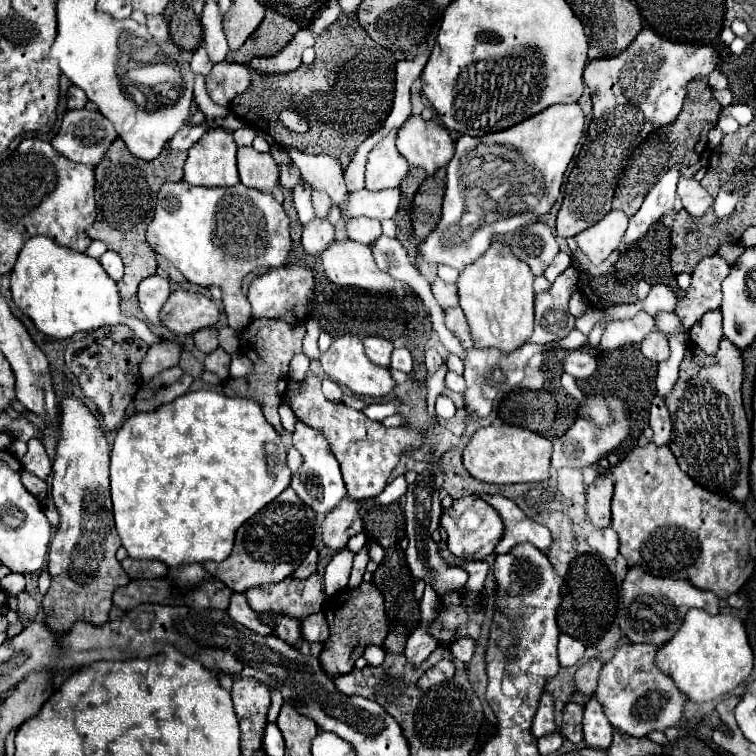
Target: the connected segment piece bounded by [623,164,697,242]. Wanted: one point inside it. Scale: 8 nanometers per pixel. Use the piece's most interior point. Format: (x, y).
(660, 199)

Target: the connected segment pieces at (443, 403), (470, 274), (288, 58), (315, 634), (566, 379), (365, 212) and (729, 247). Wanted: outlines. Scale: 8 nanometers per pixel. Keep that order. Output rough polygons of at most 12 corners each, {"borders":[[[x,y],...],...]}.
{"borders":[[[441,394],[435,402],[439,418],[451,418],[455,404],[449,396]],[[493,242],[457,280],[475,346],[533,332],[533,272]],[[301,28],[277,56],[257,56],[249,64],[259,72],[291,72],[303,50],[315,44]],[[321,612],[307,616],[301,630],[309,642],[325,642],[329,626]],[[564,372],[560,381],[565,391],[579,402],[585,398],[571,375]],[[399,190],[349,194],[349,216],[393,218]],[[725,244],[719,254],[733,264],[743,254],[741,244]]]}

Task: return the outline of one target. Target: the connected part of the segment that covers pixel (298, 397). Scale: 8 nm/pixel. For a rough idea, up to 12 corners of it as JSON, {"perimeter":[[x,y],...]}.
{"perimeter":[[321,380],[289,386],[295,416],[327,436],[354,501],[383,492],[425,432],[387,428],[327,402]]}

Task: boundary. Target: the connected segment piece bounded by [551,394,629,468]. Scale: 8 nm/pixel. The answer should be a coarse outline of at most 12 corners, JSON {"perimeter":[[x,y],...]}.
{"perimeter":[[605,394],[611,428],[577,418],[553,442],[551,466],[583,468],[629,432],[623,400]]}

